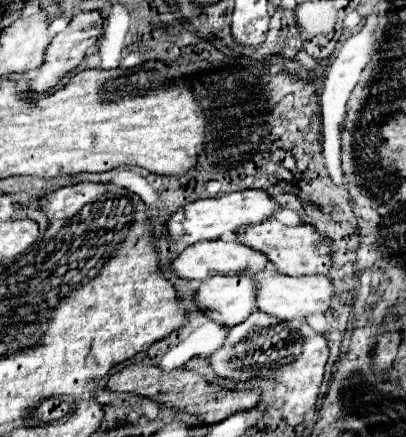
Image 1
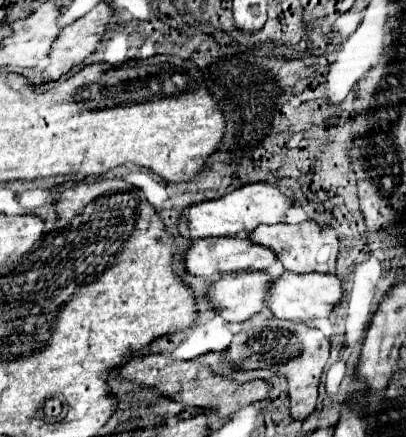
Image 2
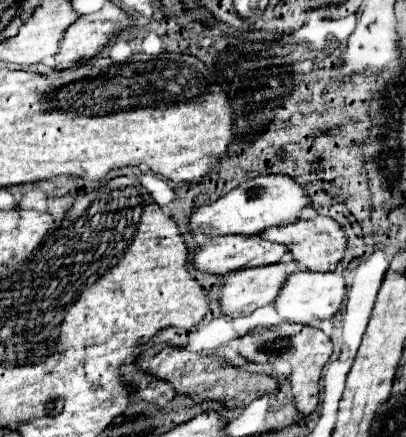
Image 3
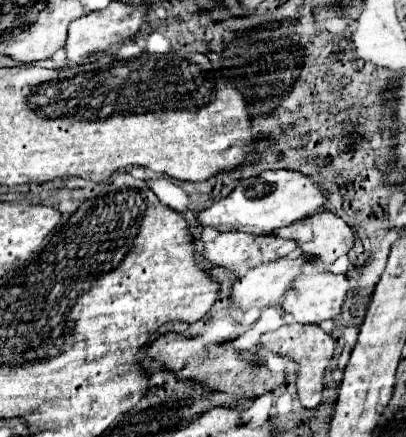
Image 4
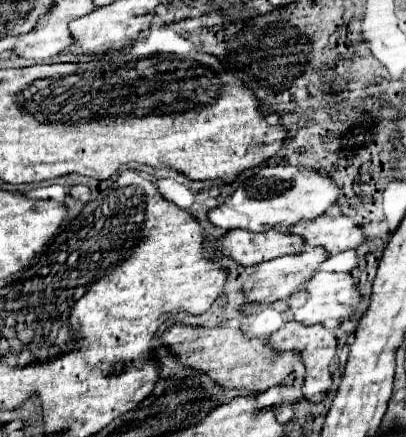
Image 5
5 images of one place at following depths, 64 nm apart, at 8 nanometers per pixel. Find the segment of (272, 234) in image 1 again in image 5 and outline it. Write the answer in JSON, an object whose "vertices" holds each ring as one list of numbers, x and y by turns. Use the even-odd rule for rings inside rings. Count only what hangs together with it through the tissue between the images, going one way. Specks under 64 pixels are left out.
{"vertices":[[322,214,312,220,302,220,300,224,290,226,288,232,302,236,310,246,324,246,330,256,350,248,358,248,366,240,364,230,356,226,354,220,346,214]]}

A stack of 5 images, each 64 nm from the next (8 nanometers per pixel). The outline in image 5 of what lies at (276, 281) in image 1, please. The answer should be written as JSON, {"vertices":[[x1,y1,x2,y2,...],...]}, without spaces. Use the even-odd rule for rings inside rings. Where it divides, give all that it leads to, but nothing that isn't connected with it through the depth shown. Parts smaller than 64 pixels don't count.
{"vertices":[[318,272,308,284,304,284,300,290,296,290,290,296,290,310,294,314,294,320,310,326,310,324,322,324,330,318,336,318,336,320,348,318,356,312,360,302,362,302,362,294,350,274]]}

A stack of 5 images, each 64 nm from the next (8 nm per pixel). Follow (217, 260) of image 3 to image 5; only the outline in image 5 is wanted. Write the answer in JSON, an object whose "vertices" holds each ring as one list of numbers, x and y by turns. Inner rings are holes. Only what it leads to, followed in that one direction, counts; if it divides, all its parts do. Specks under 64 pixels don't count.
{"vertices":[[272,228,268,232,226,232,218,242,218,248,224,256,232,256,238,264,250,266,278,256,304,252,306,244,296,234]]}

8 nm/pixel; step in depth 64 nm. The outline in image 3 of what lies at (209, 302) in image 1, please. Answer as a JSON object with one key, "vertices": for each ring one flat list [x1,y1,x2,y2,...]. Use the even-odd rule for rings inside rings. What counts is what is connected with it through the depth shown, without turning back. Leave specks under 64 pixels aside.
{"vertices":[[286,262,226,274,220,294,222,312,238,318,250,314,260,306,272,304,276,300,276,294,280,294,280,288,284,286,288,274,290,272]]}

